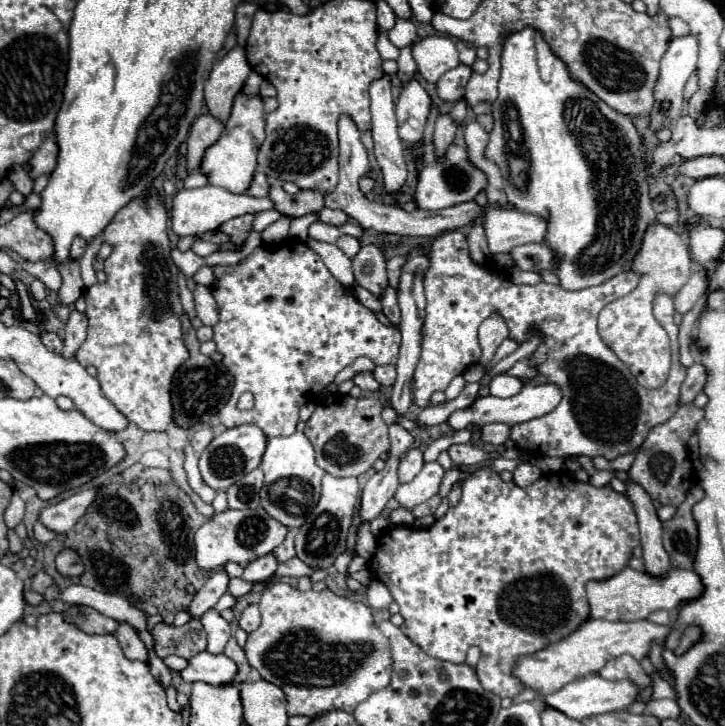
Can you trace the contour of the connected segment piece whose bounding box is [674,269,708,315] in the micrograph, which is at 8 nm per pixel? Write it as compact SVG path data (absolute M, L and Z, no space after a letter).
M700 269L698 273L694 273L690 279L688 279L688 283L676 293L676 297L674 297L674 305L676 305L676 311L678 313L688 313L692 307L694 307L694 303L706 293L706 289L708 289L708 271L704 269Z

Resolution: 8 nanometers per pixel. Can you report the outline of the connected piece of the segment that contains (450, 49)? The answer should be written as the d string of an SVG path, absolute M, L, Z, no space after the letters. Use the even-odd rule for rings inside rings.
M432 35L414 43L412 55L418 63L418 71L428 83L436 83L446 71L460 65L454 41L442 35Z

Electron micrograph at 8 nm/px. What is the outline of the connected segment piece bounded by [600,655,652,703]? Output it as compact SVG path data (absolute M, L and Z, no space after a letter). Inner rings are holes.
M622 655L616 661L606 663L606 667L600 669L600 677L608 681L622 681L622 679L632 681L638 687L644 703L652 697L652 679L644 673L640 663L630 655Z

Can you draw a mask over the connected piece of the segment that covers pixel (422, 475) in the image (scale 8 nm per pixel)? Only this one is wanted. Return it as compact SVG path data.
M426 463L410 483L398 485L394 499L400 503L400 507L412 511L416 505L428 501L438 493L444 473L446 471L438 463Z

